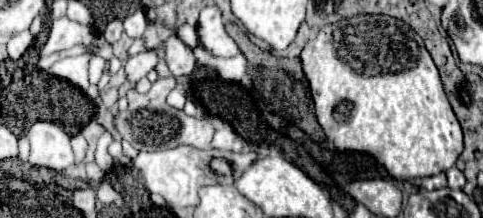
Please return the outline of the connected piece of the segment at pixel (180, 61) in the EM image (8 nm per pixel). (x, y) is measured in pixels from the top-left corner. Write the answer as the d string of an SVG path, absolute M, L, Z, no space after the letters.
M170 36L170 38L168 38L166 60L170 60L172 74L174 74L176 78L192 74L192 70L194 70L194 66L196 66L196 58L194 58L192 50L190 50L180 38L176 38L176 36Z

